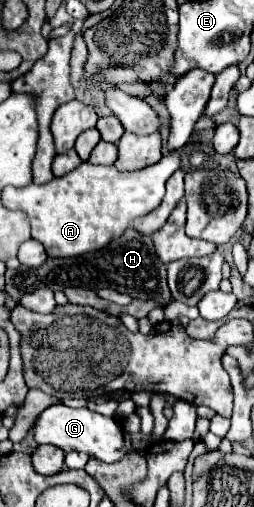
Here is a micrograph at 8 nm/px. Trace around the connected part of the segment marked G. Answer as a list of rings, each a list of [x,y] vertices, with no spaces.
[[[54,404],[40,414],[34,426],[34,438],[38,444],[54,444],[64,452],[84,452],[102,462],[118,462],[138,452],[132,448],[130,434],[114,418],[90,412],[88,408],[68,408],[64,404]]]

